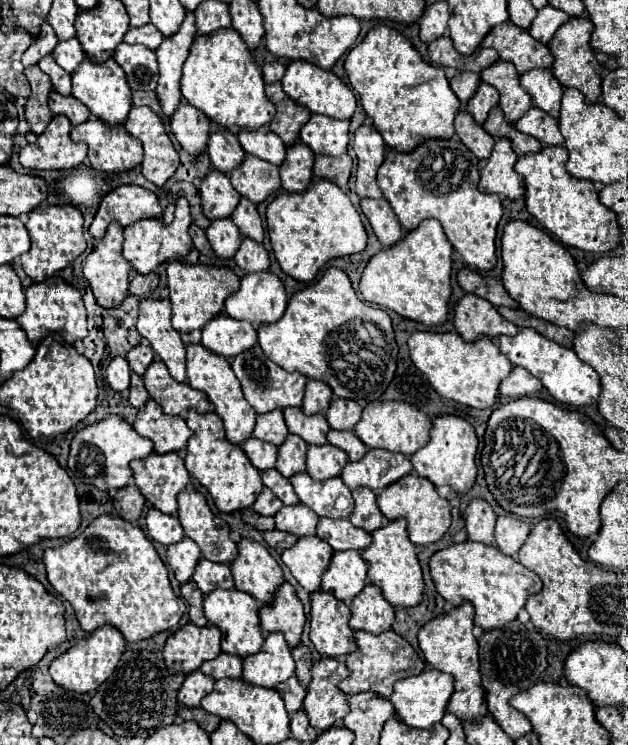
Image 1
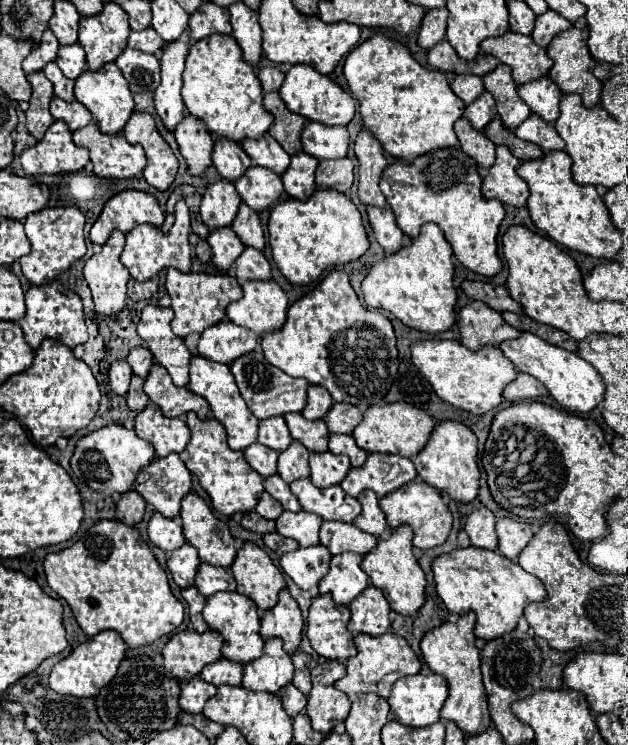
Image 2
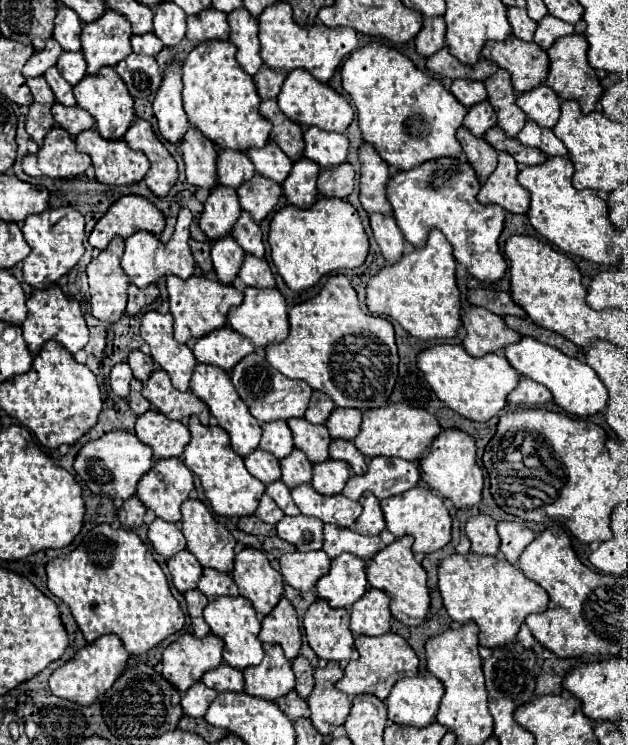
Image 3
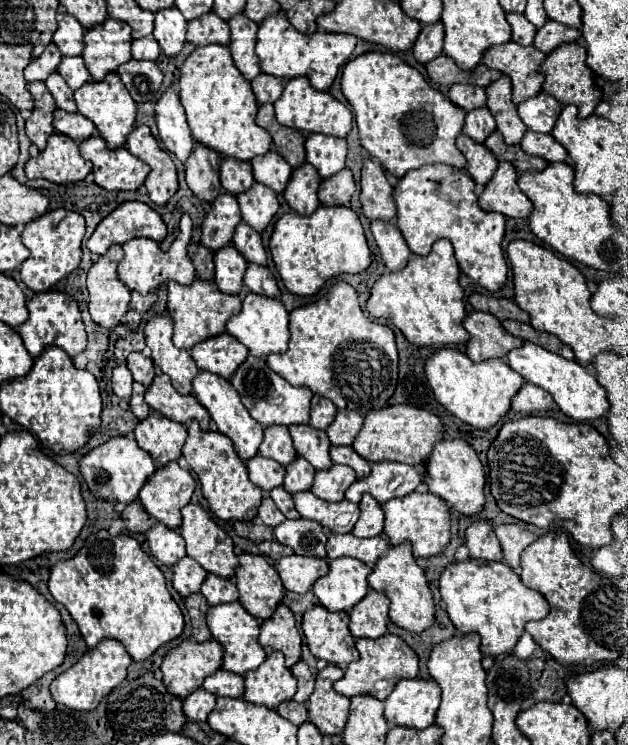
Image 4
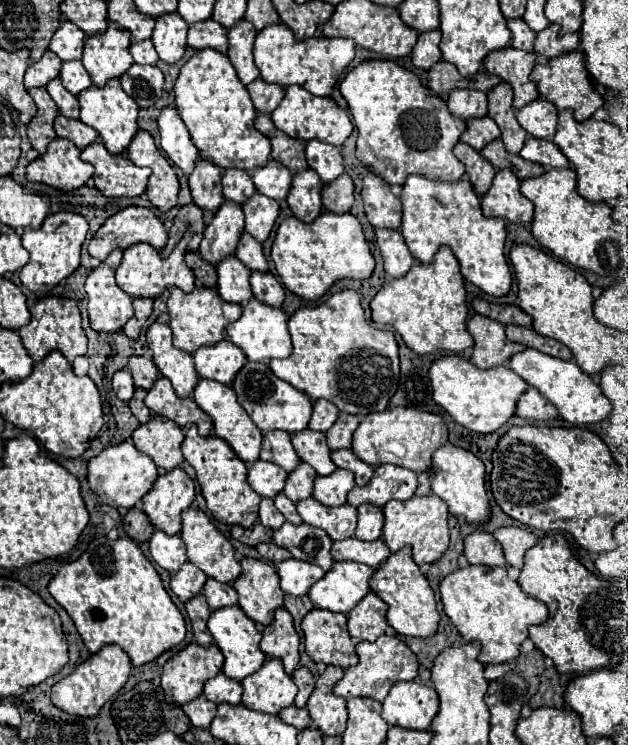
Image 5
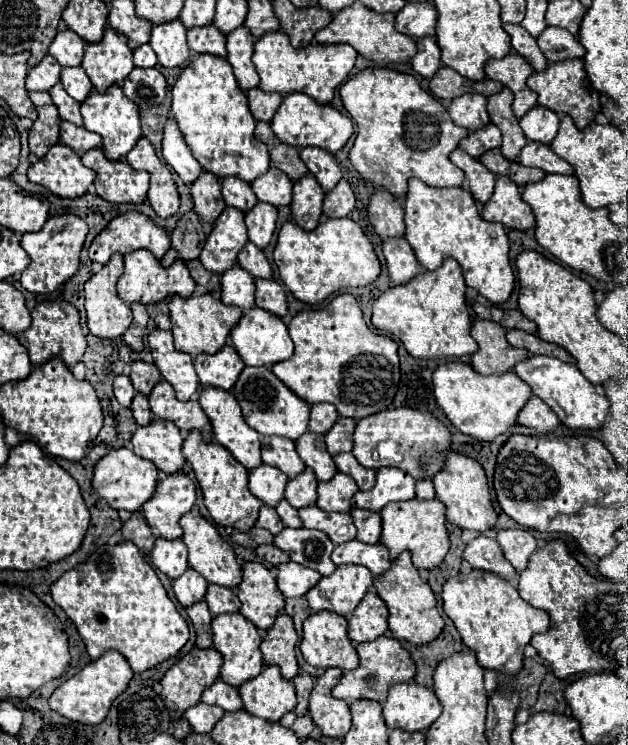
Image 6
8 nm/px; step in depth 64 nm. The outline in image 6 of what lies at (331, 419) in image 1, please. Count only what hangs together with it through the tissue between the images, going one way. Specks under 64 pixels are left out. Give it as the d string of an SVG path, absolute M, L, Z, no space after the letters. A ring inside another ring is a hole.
M342 416L336 420L336 424L330 428L330 432L324 436L326 440L326 450L334 456L340 452L350 452L354 442L352 434L356 428L356 420L344 420Z

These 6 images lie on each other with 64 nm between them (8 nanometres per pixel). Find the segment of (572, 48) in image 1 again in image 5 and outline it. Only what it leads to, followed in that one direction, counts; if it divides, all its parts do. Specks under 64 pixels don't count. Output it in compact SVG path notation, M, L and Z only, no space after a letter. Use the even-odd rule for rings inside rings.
M570 52L566 56L552 58L544 64L536 64L532 70L532 82L536 84L540 98L552 102L558 110L564 110L564 108L574 110L574 118L578 122L592 118L592 114L602 106L602 96L598 94L598 90L594 88L592 80L590 80L590 74L584 66L584 54L582 52Z

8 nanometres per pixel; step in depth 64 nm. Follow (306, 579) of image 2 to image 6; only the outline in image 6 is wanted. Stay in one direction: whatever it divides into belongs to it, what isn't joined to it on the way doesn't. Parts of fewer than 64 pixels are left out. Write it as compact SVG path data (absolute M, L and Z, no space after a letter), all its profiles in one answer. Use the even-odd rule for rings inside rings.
M288 562L288 564L280 564L278 566L278 578L276 584L280 588L280 592L288 598L298 598L298 596L306 596L306 592L318 584L320 580L320 572L310 570L306 566L300 566L296 562Z

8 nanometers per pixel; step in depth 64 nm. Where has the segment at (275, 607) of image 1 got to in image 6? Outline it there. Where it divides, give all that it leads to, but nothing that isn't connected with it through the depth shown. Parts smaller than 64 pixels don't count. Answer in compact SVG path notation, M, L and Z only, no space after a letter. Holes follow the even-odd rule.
M278 614L274 626L262 640L262 654L268 666L278 666L286 680L292 680L300 670L296 662L296 630L288 614Z

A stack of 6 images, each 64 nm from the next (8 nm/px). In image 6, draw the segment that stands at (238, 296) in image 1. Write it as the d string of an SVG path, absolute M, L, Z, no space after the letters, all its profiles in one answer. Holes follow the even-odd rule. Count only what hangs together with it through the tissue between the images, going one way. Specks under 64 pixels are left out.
M254 306L252 310L248 310L240 322L236 324L236 328L232 328L230 332L230 340L234 350L240 354L240 358L244 360L246 366L272 366L276 362L288 360L294 352L294 344L288 336L288 328L284 324L282 318L276 318L270 312L260 310L258 306Z

